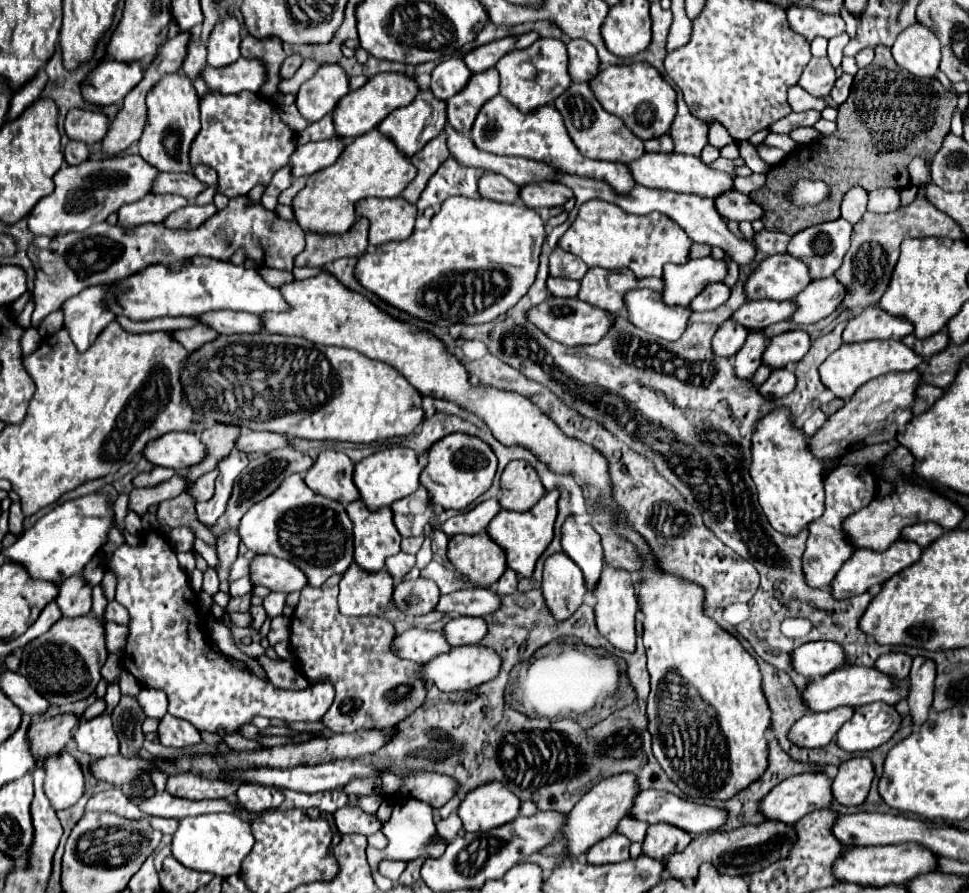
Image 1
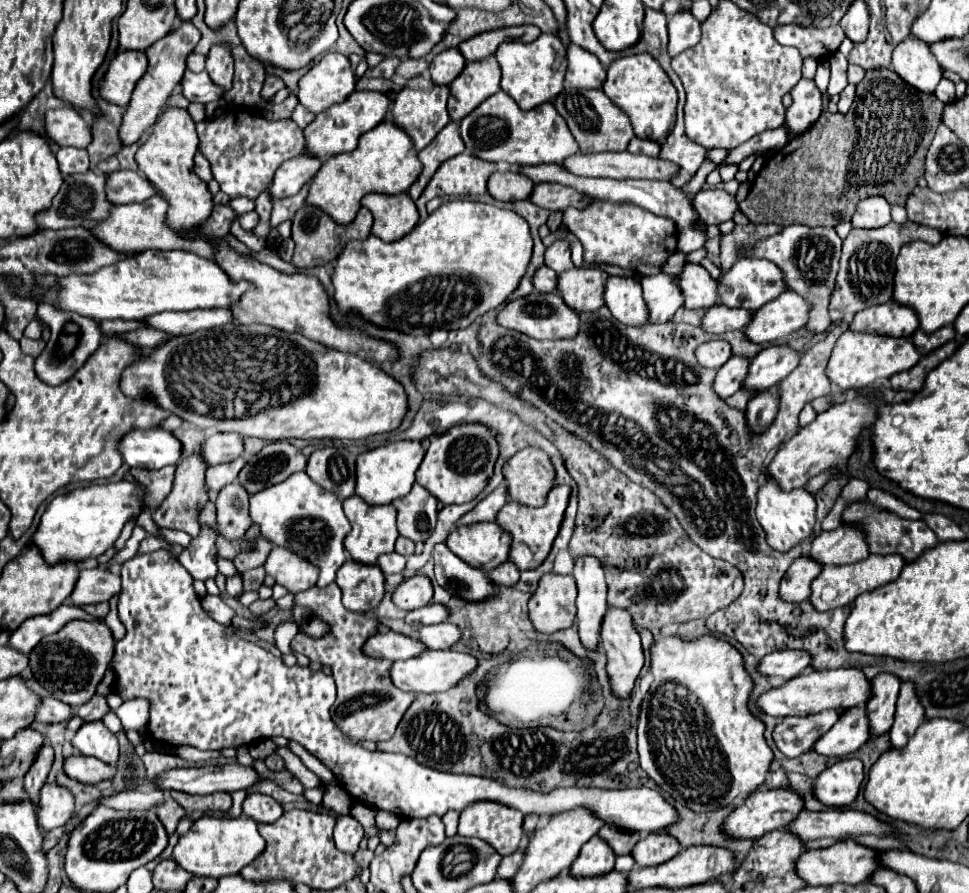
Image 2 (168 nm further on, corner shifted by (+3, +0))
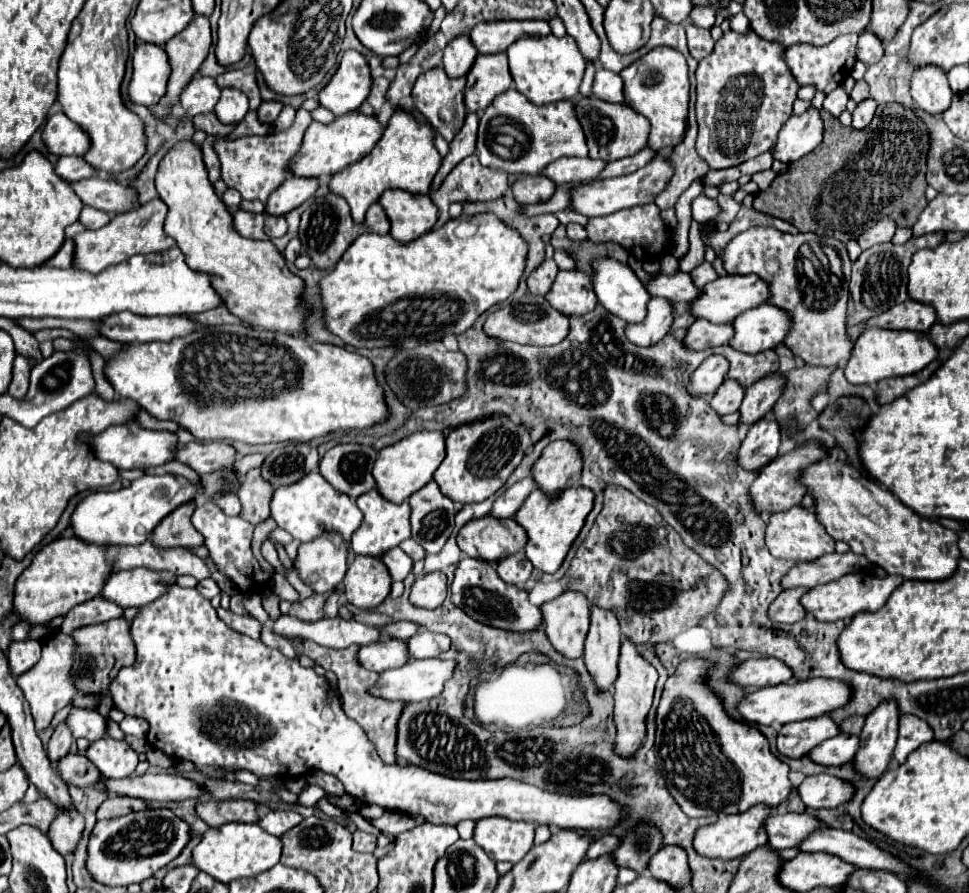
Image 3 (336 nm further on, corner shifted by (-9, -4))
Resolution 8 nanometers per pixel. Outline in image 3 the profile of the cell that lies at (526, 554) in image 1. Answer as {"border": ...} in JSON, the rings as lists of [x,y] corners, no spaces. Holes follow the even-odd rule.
{"border":[[[584,486],[568,488],[568,490],[560,492],[560,496],[546,496],[540,488],[536,488],[526,498],[522,508],[516,512],[514,520],[528,532],[526,556],[534,564],[534,568],[538,568],[542,572],[548,572],[548,574],[554,574],[562,566],[562,562],[564,562],[572,542],[580,534],[580,530],[584,526],[584,520],[590,514],[592,506],[594,506],[594,494]],[[560,520],[562,520],[562,526],[560,526]],[[560,528],[562,528],[564,538],[558,532]]]}

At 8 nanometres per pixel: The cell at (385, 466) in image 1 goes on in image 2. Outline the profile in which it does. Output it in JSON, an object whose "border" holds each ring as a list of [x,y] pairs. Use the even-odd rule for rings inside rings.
{"border":[[[410,440],[392,442],[392,444],[386,444],[376,450],[360,454],[356,460],[356,494],[362,500],[366,500],[366,504],[370,504],[370,506],[390,504],[392,500],[408,494],[414,484],[414,474],[416,474],[424,454],[426,454],[426,450],[422,448],[422,444],[410,442]]]}

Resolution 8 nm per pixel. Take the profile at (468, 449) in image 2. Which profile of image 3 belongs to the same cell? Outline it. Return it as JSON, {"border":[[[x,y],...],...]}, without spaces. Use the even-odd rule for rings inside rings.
{"border":[[[486,418],[458,426],[446,438],[446,458],[434,472],[434,480],[454,502],[482,502],[506,484],[530,446],[530,430],[522,424],[514,424],[510,418]],[[498,474],[504,474],[504,482]]]}

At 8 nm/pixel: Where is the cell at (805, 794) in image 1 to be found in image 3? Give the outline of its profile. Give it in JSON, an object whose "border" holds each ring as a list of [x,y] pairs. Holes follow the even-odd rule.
{"border":[[[750,808],[748,812],[736,814],[736,816],[720,816],[714,824],[702,826],[696,830],[692,846],[700,856],[706,858],[722,858],[722,860],[734,860],[742,858],[748,852],[756,850],[758,846],[764,846],[764,816],[768,816],[772,810],[770,808]]]}

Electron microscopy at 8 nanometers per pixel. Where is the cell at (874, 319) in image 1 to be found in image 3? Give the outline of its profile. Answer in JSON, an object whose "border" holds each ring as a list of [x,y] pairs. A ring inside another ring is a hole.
{"border":[[[906,300],[896,304],[888,312],[874,316],[868,320],[868,326],[892,328],[892,330],[914,330],[914,332],[928,332],[930,326],[936,322],[936,310],[930,304],[922,304],[916,300]]]}

